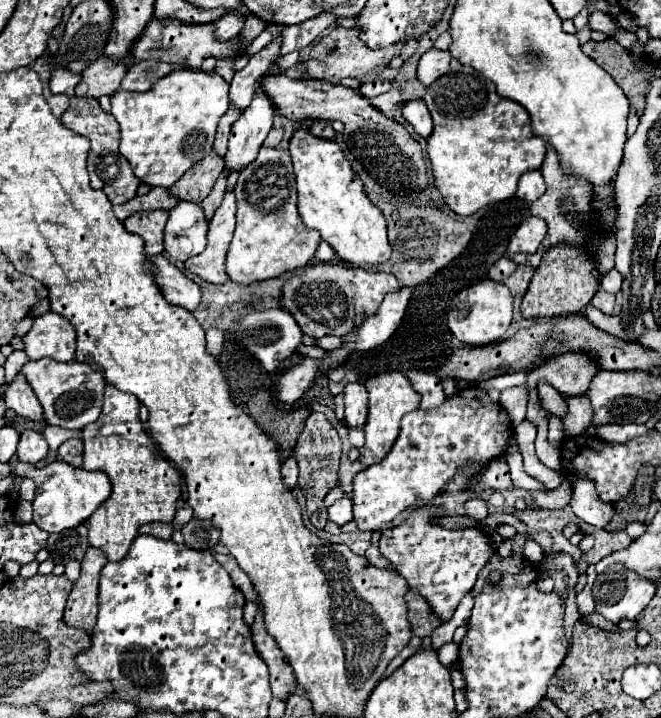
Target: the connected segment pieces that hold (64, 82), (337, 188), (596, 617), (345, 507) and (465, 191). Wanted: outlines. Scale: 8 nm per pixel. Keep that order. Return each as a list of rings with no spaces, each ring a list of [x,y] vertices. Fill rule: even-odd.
[[[54,71],[50,79],[50,91],[66,93],[68,97],[72,97],[76,83],[80,83],[80,75],[70,75],[68,71]]]
[[[296,129],[288,153],[294,163],[298,185],[298,211],[308,229],[316,229],[328,241],[336,255],[354,267],[372,267],[390,259],[392,249],[386,237],[386,221],[378,207],[370,203],[362,181],[348,165],[340,145],[330,139],[320,139],[310,129]]]
[[[588,613],[588,615],[582,615],[582,621],[586,621],[588,625],[594,625],[607,632],[615,632],[618,630],[616,624],[606,620],[600,613]]]
[[[348,497],[338,499],[332,507],[328,507],[328,519],[338,525],[352,521],[352,501]]]
[[[464,67],[458,73],[450,71],[448,75],[442,75],[436,79],[436,83],[432,83],[432,87],[428,87],[424,103],[428,105],[434,119],[434,131],[428,137],[426,147],[432,163],[432,175],[440,195],[454,213],[468,217],[488,203],[498,203],[512,197],[516,193],[520,175],[532,169],[540,169],[546,157],[546,143],[532,135],[530,115],[520,103],[496,95],[494,83],[478,71]]]

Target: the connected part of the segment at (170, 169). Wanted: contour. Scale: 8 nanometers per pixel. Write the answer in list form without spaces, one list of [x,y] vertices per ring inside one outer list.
[[[176,69],[162,79],[158,79],[146,93],[132,93],[132,91],[116,91],[112,99],[112,115],[116,117],[122,141],[120,153],[130,161],[134,175],[152,185],[152,187],[172,187],[194,163],[198,163],[206,151],[212,151],[214,135],[220,117],[228,111],[228,81],[222,79],[216,71],[204,73],[194,69]]]

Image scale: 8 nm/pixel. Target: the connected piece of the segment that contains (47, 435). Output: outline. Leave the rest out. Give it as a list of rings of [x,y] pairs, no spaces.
[[[46,425],[44,431],[42,431],[42,435],[44,435],[44,439],[48,439],[50,451],[48,451],[48,455],[46,455],[42,461],[36,463],[36,469],[42,469],[42,467],[46,467],[50,461],[56,461],[60,441],[70,439],[70,437],[80,437],[80,431],[68,431],[68,429],[60,429],[60,427],[54,427],[54,425]]]

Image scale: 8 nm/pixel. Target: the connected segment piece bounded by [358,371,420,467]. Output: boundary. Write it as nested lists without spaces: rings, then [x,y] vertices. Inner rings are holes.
[[[384,373],[384,375],[376,375],[372,379],[368,379],[366,383],[368,389],[368,419],[364,423],[364,435],[366,435],[366,443],[360,449],[360,465],[362,467],[370,467],[374,463],[380,463],[392,449],[392,445],[396,443],[396,437],[400,433],[400,421],[402,417],[412,411],[418,409],[420,405],[420,393],[416,393],[416,389],[412,387],[410,379],[404,377],[402,373]]]

